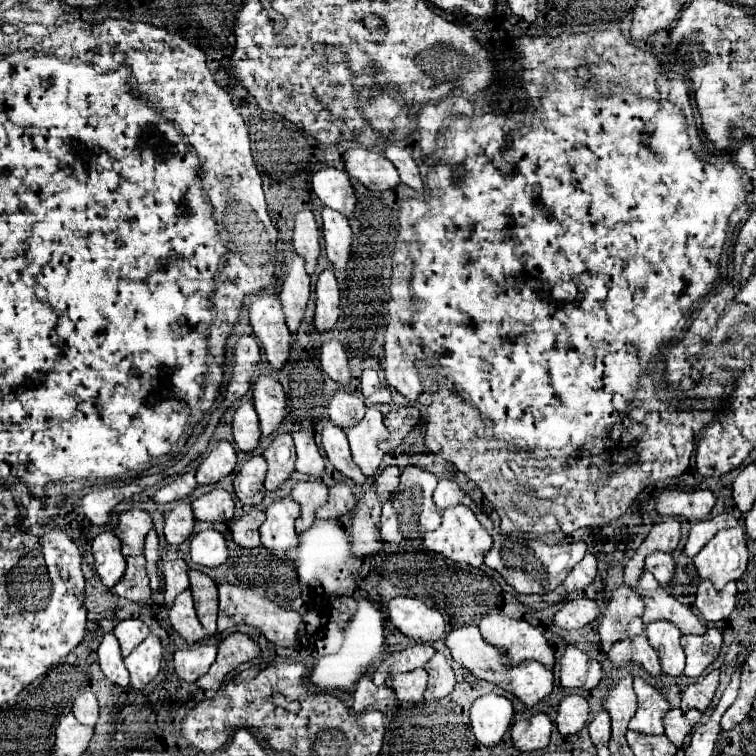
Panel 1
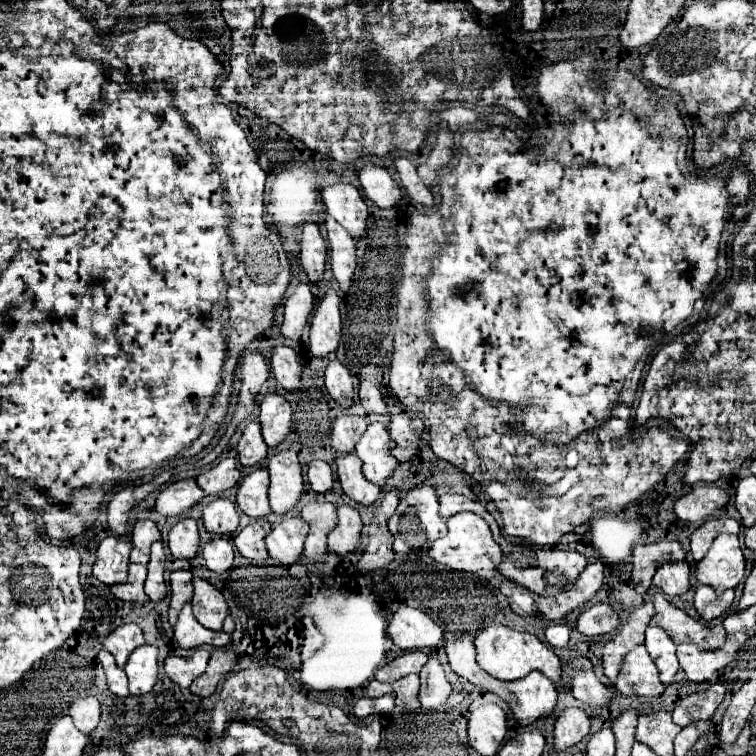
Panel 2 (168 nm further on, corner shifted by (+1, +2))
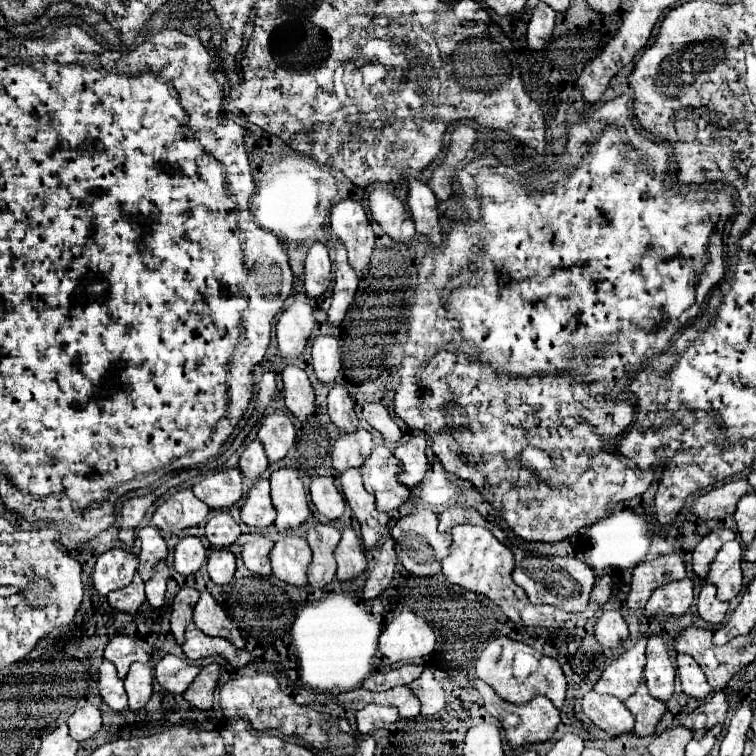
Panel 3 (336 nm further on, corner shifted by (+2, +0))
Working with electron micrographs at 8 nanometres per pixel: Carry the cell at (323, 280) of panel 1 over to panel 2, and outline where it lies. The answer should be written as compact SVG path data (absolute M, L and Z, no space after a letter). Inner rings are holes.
M328 290L322 304L316 308L310 324L310 350L318 358L326 358L336 352L342 334L340 324L340 298L334 290Z

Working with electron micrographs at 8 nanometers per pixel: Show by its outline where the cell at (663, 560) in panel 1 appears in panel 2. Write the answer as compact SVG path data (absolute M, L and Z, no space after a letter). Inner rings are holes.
M676 562L676 564L664 564L656 570L654 588L660 588L668 596L680 596L690 588L690 566L688 562Z

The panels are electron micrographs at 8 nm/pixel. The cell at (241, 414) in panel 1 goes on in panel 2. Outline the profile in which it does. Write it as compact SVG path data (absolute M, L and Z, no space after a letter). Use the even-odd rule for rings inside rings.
M248 422L244 432L242 432L242 438L238 442L238 460L242 466L256 466L256 464L262 464L264 458L268 454L268 446L266 442L262 440L262 434L260 434L260 422Z

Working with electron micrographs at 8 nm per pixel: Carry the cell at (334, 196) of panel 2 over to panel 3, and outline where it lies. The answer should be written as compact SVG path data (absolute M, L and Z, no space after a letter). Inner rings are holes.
M345 198L333 204L329 220L331 220L331 230L345 244L349 252L351 266L359 276L365 276L375 246L375 234L367 218L367 212L357 200Z

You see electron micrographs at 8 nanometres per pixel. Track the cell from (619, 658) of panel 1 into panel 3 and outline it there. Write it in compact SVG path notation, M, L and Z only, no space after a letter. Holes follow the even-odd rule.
M641 680L641 684L633 692L633 696L629 696L625 700L625 706L635 716L635 732L639 736L651 734L655 724L661 720L661 716L665 712L665 702L663 700L655 700L649 694L645 680Z

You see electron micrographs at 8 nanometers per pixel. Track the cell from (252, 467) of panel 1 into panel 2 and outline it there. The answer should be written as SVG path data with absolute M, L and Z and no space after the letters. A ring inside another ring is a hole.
M254 468L246 478L238 484L238 508L258 520L268 516L270 504L268 504L268 470L266 468Z

